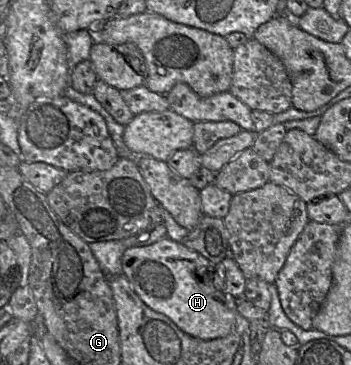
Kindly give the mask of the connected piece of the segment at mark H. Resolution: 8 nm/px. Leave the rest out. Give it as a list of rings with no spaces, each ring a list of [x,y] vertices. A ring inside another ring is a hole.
[[[167,236],[148,246],[126,248],[122,256],[122,272],[130,282],[134,291],[141,298],[141,300],[154,311],[166,315],[179,327],[179,329],[181,329],[186,334],[203,340],[211,340],[211,339],[226,337],[231,332],[237,330],[240,324],[243,323],[243,319],[239,316],[236,309],[236,301],[237,301],[236,298],[230,294],[225,293],[224,291],[218,290],[214,286],[214,283],[213,283],[214,273],[215,273],[214,266],[215,265],[212,265],[212,263],[208,259],[203,257],[198,252],[187,248],[182,243],[176,242],[168,238]],[[200,267],[207,268],[208,270],[206,271],[206,273],[209,271],[208,274],[206,274],[205,280],[201,280],[201,281],[198,279],[198,276],[197,276],[197,269]]]

